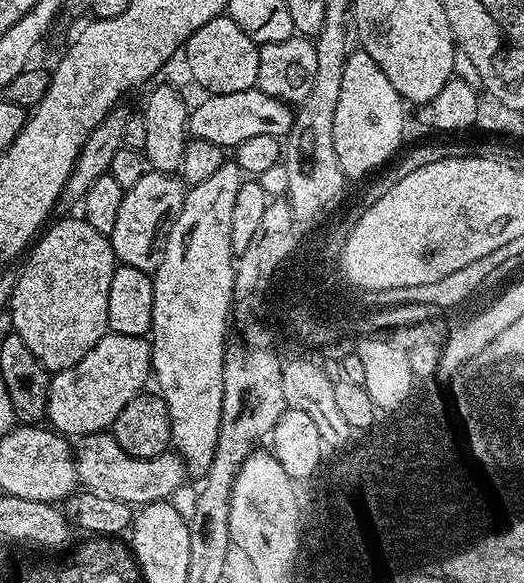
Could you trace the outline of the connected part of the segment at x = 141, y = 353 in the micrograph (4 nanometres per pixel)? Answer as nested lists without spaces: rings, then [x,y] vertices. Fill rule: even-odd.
[[[109,331],[88,351],[86,358],[51,377],[47,423],[68,438],[89,436],[111,429],[125,406],[145,391],[144,383],[150,380],[151,372],[152,346],[145,337]]]

